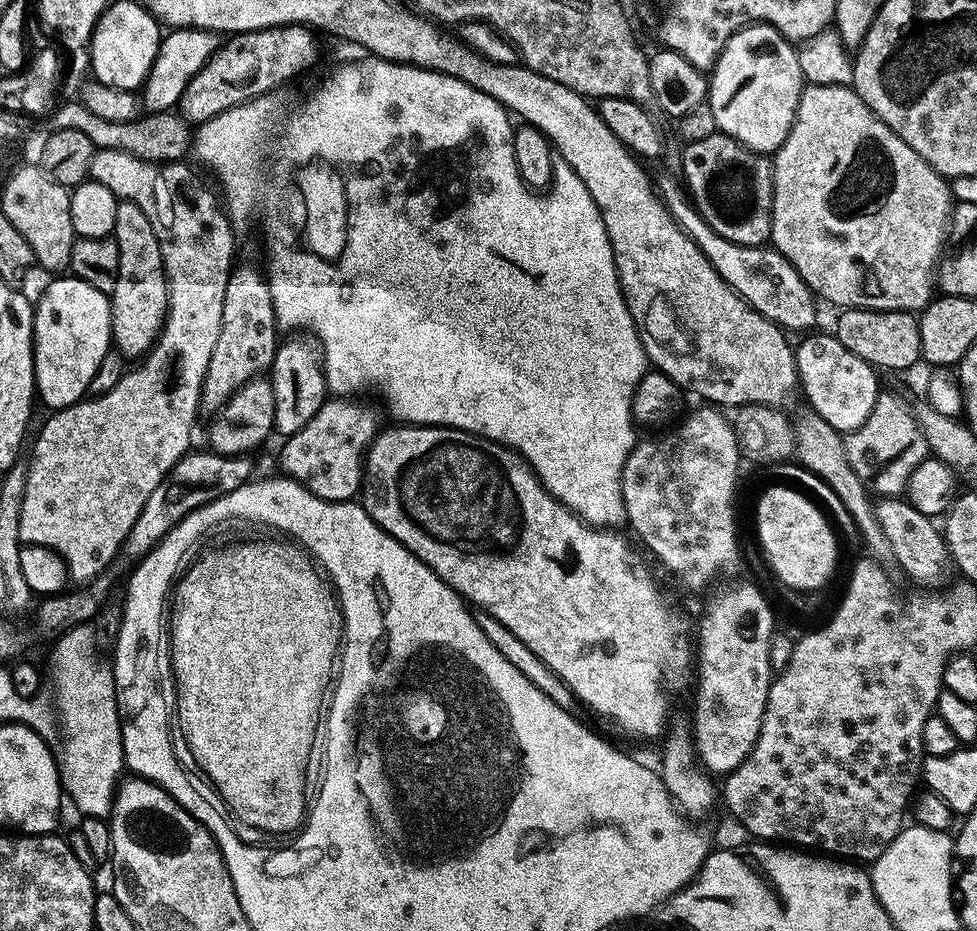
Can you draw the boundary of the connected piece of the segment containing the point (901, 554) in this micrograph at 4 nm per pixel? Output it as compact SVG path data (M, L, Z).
M880 498L875 501L878 526L886 534L886 542L892 547L891 559L914 580L936 580L950 568L948 545L933 517L914 510L904 498Z

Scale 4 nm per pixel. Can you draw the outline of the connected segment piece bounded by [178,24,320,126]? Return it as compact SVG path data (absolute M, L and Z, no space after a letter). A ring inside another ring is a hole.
M285 24L282 28L263 28L233 35L229 39L232 41L218 48L179 93L179 111L191 125L199 126L239 104L267 97L267 92L282 87L287 80L302 75L315 64L320 56L315 34L309 25Z

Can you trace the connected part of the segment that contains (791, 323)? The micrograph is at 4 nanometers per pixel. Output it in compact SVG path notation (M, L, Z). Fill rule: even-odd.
M672 180L659 181L658 184L658 191L668 209L672 211L673 218L691 236L692 241L702 252L710 258L710 262L718 270L718 274L722 274L724 281L751 308L758 310L758 314L766 317L771 324L776 324L789 333L800 332L799 334L804 334L815 329L812 327L816 324L818 300L810 290L810 286L806 286L802 274L798 274L796 267L771 246L755 248L745 244L731 244L726 238L719 236L690 203L685 189L681 185L680 188Z

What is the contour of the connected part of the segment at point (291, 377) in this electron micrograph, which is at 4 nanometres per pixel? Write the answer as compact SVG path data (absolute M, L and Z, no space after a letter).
M292 334L288 341L281 343L274 354L270 379L274 390L273 429L287 438L298 434L314 414L318 414L325 400L329 399L328 378L322 363L320 341L308 334Z

